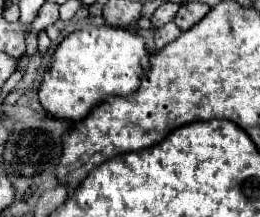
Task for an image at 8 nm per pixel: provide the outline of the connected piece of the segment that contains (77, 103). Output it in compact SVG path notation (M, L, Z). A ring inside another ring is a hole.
M87 24L63 38L53 54L53 64L39 86L39 102L53 116L67 122L83 120L105 96L123 96L139 88L149 54L139 34L115 26Z

